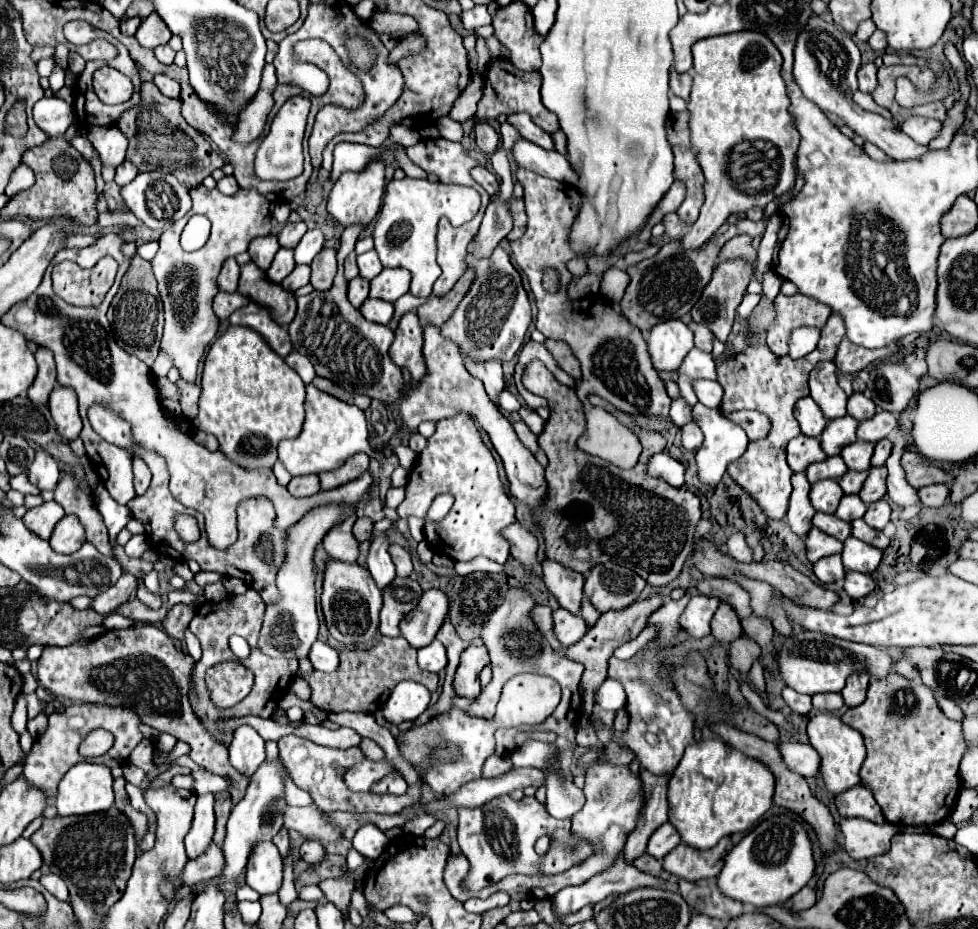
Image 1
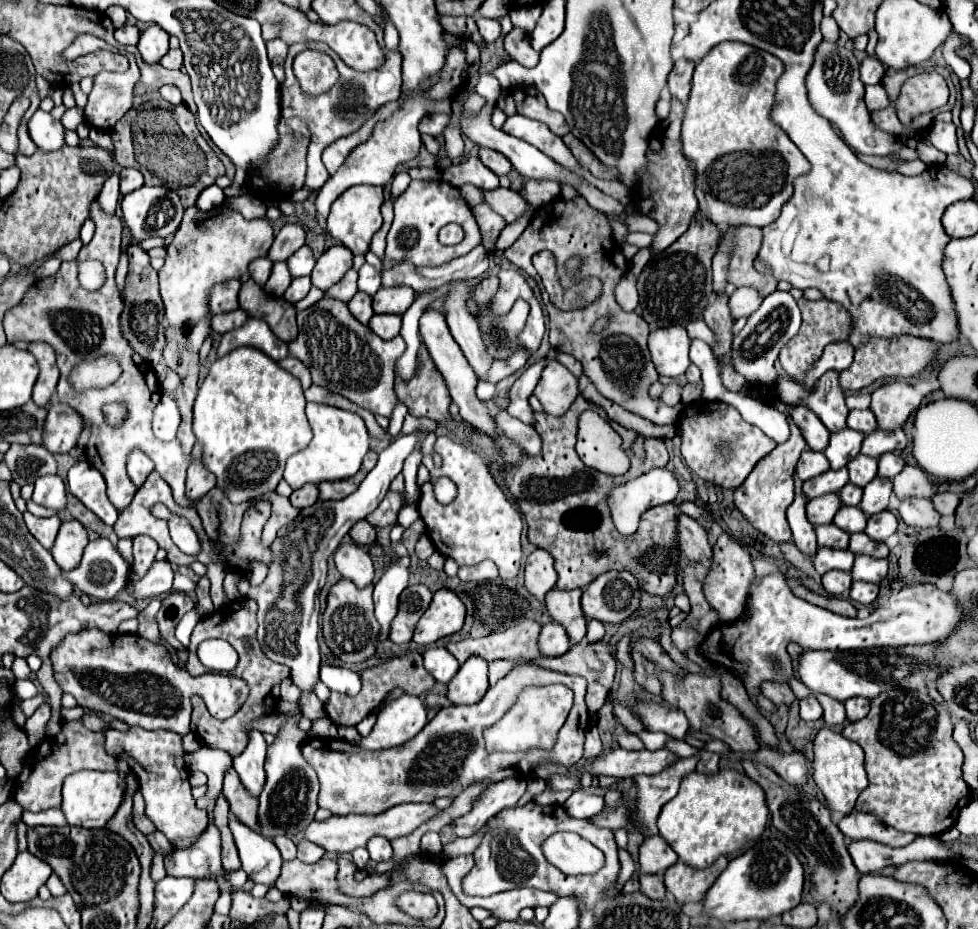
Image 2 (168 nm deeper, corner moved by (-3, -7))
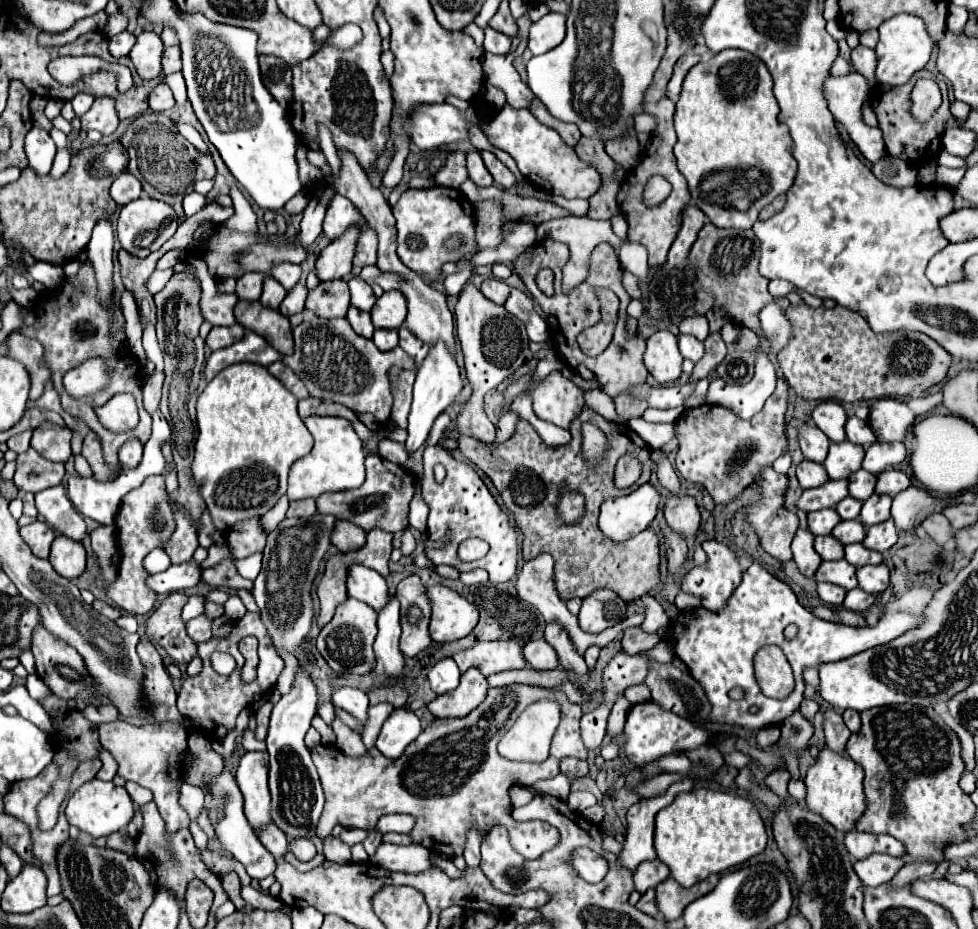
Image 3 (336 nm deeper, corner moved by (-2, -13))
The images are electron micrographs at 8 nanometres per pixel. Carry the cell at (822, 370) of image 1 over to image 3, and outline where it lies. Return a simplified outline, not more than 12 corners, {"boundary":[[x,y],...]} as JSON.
{"boundary":[[836,400],[818,402],[814,424],[832,440],[844,442],[846,412]]}

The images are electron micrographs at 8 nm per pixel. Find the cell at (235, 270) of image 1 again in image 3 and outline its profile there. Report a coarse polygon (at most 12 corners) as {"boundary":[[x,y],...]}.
{"boundary":[[198,256],[190,262],[202,280],[200,312],[212,326],[232,326],[236,294],[218,292]]}

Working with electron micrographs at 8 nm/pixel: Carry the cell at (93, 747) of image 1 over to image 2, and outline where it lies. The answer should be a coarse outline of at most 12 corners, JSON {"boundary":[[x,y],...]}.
{"boundary":[[105,730],[139,778],[147,818],[171,842],[199,836],[181,736]]}

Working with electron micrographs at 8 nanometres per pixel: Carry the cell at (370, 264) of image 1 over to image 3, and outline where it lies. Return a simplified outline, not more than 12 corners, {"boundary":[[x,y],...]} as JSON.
{"boundary":[[358,276],[352,278],[352,304],[370,312],[376,296],[370,284]]}

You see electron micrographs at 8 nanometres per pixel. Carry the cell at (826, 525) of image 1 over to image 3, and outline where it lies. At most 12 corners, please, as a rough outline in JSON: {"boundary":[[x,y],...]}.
{"boundary":[[830,534],[814,540],[822,560],[844,558],[844,546]]}

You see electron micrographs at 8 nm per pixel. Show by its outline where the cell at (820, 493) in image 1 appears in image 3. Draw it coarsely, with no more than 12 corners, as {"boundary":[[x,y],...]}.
{"boundary":[[834,508],[808,512],[814,536],[832,532],[840,516]]}

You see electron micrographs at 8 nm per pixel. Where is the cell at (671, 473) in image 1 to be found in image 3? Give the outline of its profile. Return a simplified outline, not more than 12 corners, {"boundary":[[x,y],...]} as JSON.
{"boundary":[[650,482],[600,506],[600,530],[626,542],[656,518]]}

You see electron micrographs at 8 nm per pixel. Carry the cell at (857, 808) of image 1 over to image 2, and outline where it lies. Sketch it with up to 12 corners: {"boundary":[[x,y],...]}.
{"boundary":[[851,812],[839,822],[849,840],[907,846],[917,836],[885,826],[877,816]]}

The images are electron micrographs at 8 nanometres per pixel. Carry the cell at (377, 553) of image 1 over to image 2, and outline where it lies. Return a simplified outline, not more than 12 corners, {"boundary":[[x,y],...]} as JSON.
{"boundary":[[409,556],[387,566],[373,592],[381,642],[389,638],[399,594],[407,588]]}

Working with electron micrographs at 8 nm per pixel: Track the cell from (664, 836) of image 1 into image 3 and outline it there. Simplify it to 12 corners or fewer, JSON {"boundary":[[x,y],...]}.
{"boundary":[[658,858],[634,870],[634,888],[644,894],[668,876],[670,868]]}

